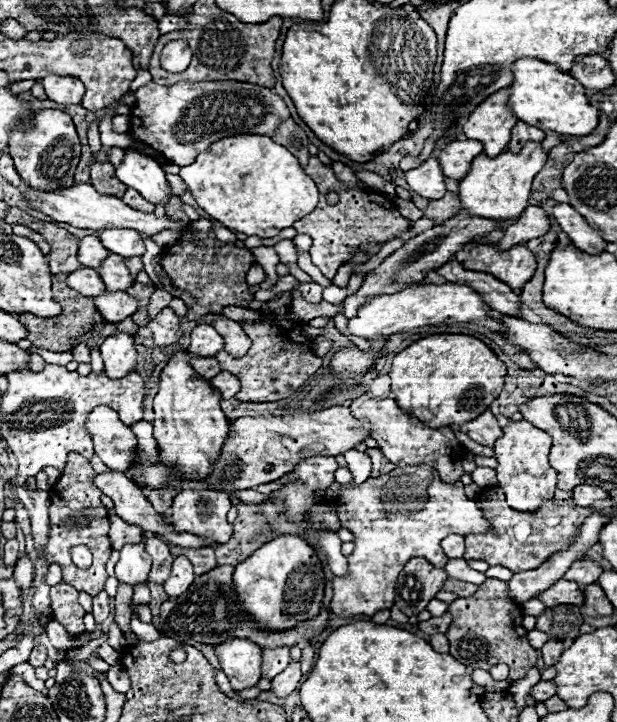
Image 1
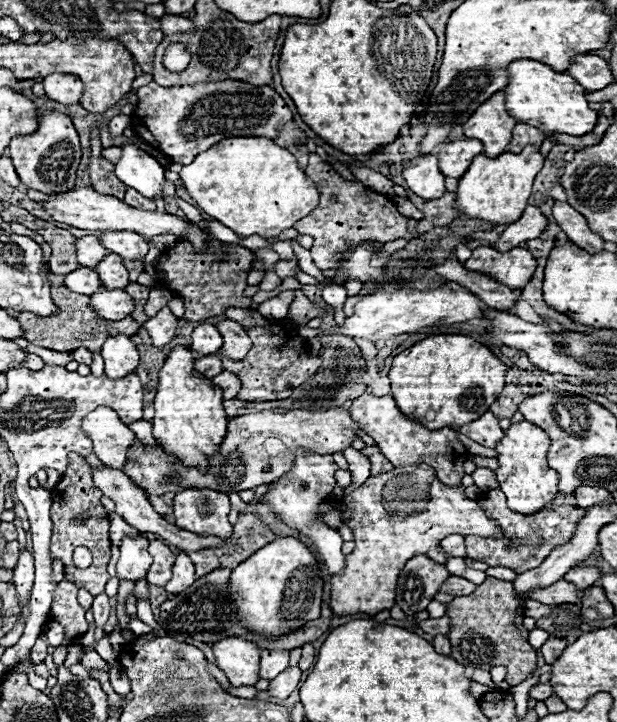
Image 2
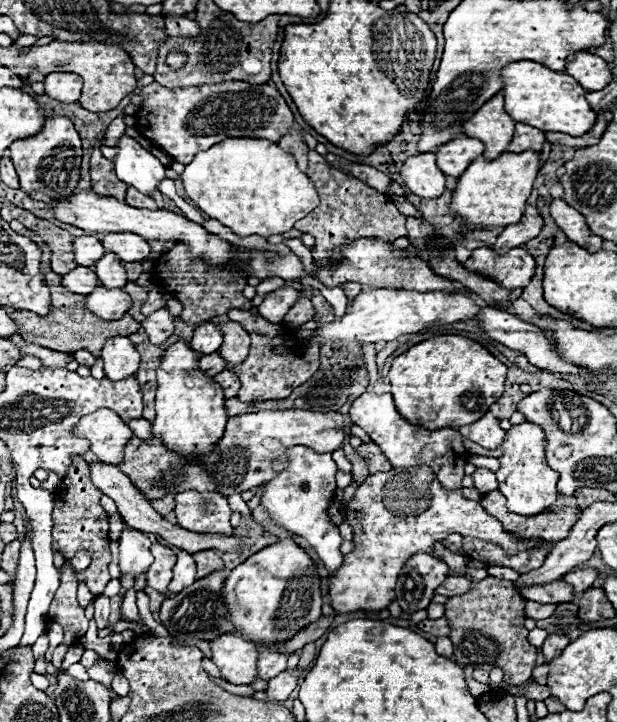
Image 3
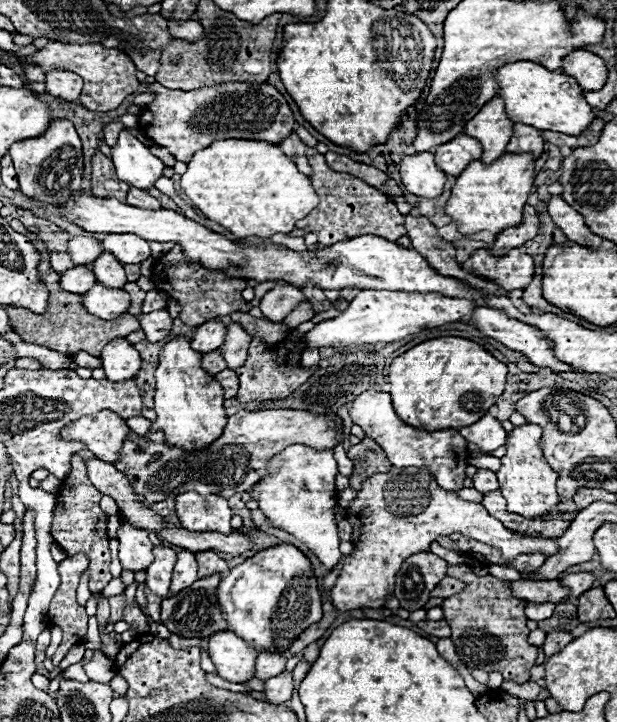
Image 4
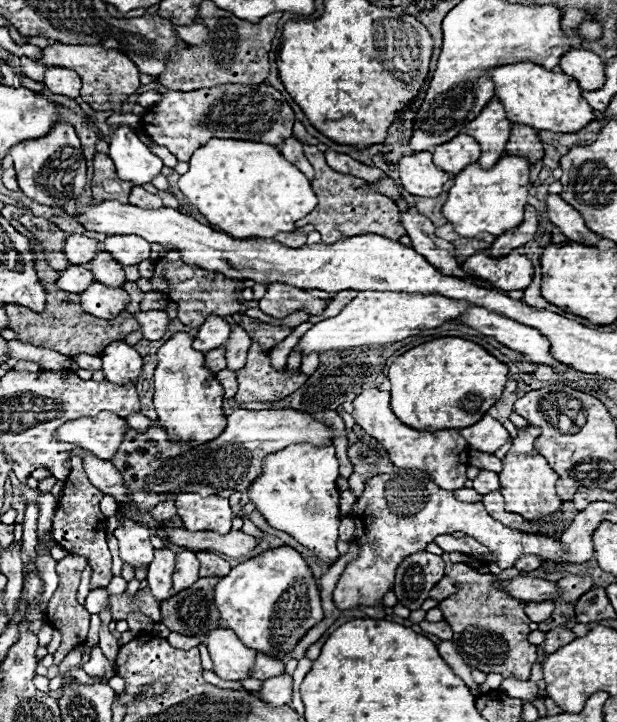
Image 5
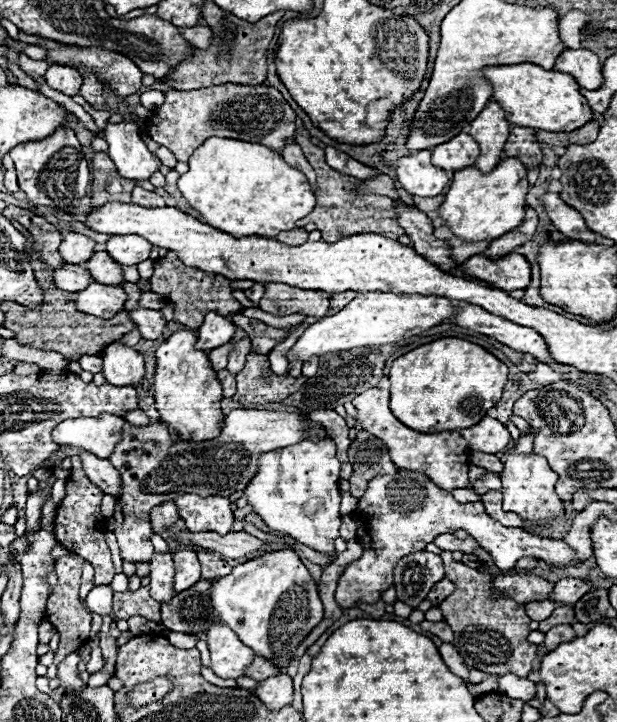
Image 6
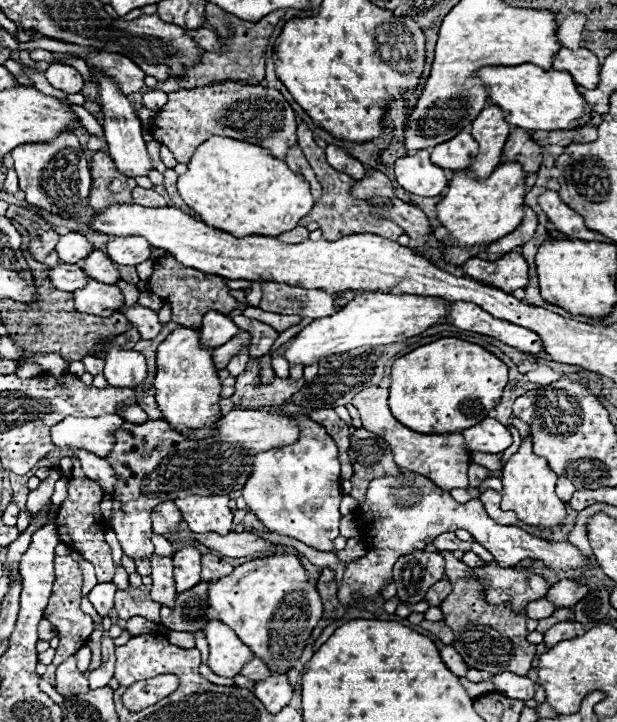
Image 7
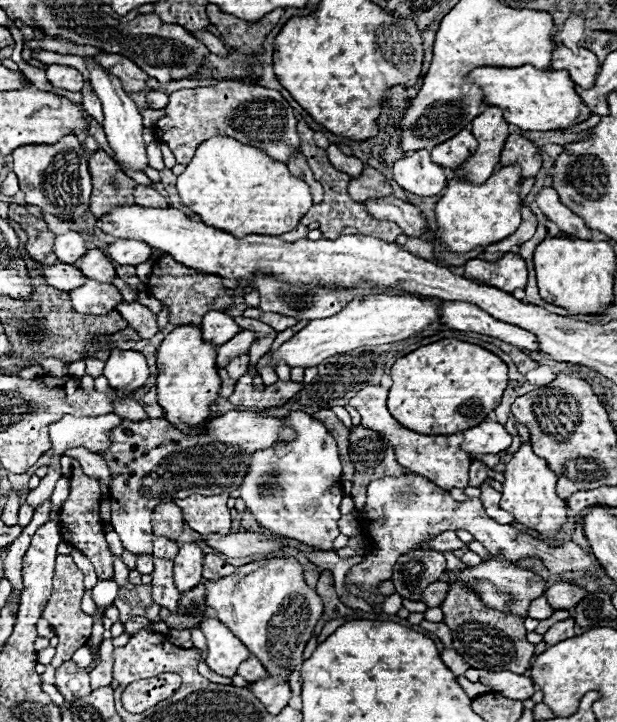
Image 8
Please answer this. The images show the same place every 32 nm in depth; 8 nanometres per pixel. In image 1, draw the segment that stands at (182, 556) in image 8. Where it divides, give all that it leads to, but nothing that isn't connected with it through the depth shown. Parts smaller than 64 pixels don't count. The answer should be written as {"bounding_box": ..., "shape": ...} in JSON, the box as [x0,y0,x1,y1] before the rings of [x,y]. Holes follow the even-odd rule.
{"bounding_box":[164,556,194,596],"shape":[[[178,556],[172,564],[172,574],[164,582],[164,590],[168,596],[180,596],[194,582],[194,570],[188,558]]]}

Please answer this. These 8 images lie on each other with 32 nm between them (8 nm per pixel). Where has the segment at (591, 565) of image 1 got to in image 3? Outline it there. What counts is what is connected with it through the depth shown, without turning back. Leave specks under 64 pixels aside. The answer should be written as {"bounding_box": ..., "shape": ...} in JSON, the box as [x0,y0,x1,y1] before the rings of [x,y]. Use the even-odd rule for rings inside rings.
{"bounding_box":[562,570,598,596],"shape":[[[576,570],[576,572],[568,572],[562,580],[566,584],[574,586],[574,596],[578,596],[578,594],[586,592],[594,584],[596,578],[598,578],[596,570]]]}

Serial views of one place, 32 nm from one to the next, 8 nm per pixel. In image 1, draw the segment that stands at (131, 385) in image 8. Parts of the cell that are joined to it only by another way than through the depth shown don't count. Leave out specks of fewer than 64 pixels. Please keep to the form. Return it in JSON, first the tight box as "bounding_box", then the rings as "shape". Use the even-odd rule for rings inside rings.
{"bounding_box":[100,334,136,378],"shape":[[[130,334],[108,336],[100,346],[100,352],[110,378],[122,378],[136,368],[136,344]]]}

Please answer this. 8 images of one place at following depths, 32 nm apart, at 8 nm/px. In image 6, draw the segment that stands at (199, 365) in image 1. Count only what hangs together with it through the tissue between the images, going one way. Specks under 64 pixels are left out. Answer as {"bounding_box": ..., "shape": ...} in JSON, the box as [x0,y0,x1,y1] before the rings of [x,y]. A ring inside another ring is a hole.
{"bounding_box":[210,342,232,370],"shape":[[[228,342],[228,344],[220,346],[218,350],[212,350],[212,352],[210,352],[210,362],[212,362],[212,368],[214,368],[214,370],[224,370],[224,368],[226,368],[230,350],[232,350],[232,342]]]}

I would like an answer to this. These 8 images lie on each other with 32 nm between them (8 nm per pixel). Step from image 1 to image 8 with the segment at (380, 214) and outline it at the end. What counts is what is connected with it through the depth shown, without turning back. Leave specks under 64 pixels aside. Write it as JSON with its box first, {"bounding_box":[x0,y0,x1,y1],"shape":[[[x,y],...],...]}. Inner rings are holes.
{"bounding_box":[298,120,402,242],"shape":[[[300,120],[300,122],[298,122],[298,132],[300,132],[300,150],[302,150],[302,154],[306,156],[306,160],[308,160],[310,168],[312,168],[316,180],[318,180],[318,182],[322,184],[322,188],[324,188],[324,200],[322,200],[322,204],[312,206],[310,212],[300,220],[300,224],[320,222],[320,230],[322,230],[324,238],[338,238],[338,236],[342,235],[363,234],[376,238],[384,238],[386,242],[394,242],[396,236],[402,234],[400,226],[394,224],[394,222],[378,222],[378,220],[374,220],[374,218],[366,212],[366,208],[364,208],[362,202],[354,202],[354,200],[348,196],[348,192],[346,192],[346,186],[348,186],[348,182],[350,182],[350,176],[344,174],[344,172],[340,172],[340,170],[336,170],[336,168],[330,164],[326,150],[324,150],[324,148],[318,148],[318,146],[314,144],[314,140],[312,140],[314,130],[312,130],[304,120]]]}

